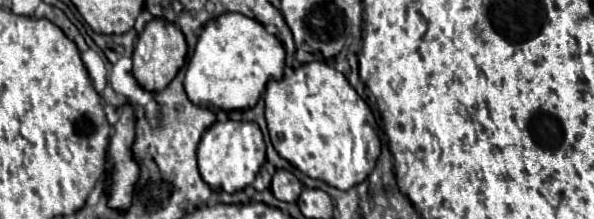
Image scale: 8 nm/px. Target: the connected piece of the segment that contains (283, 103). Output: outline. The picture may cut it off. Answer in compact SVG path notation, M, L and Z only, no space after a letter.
M322 61L306 63L298 69L286 67L284 79L267 84L264 103L274 149L304 175L348 191L374 169L381 153L374 116L334 67Z

